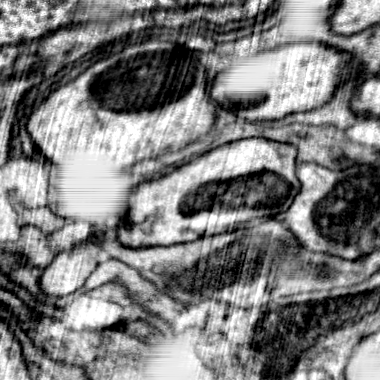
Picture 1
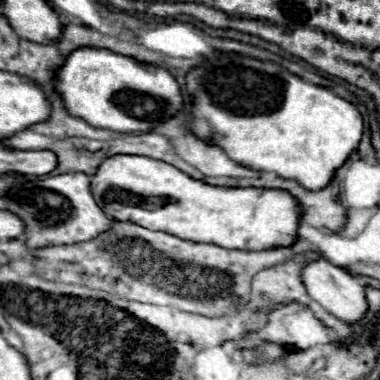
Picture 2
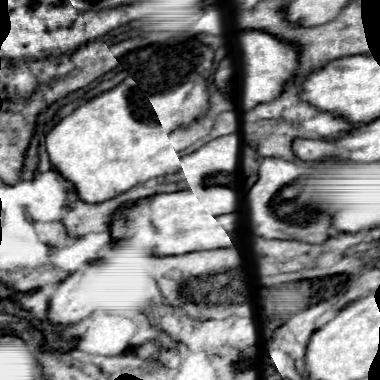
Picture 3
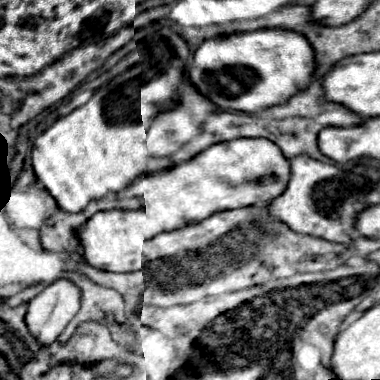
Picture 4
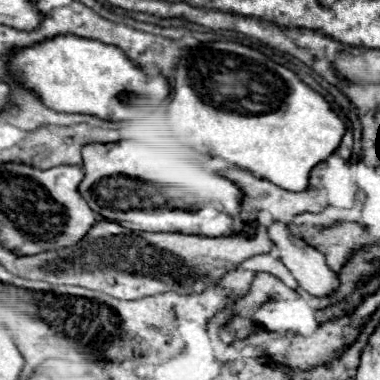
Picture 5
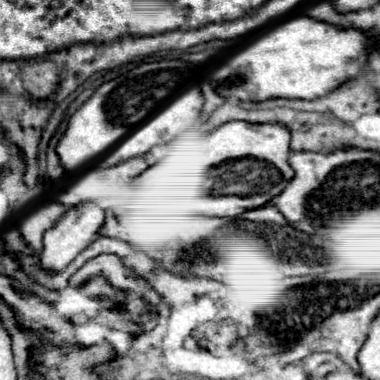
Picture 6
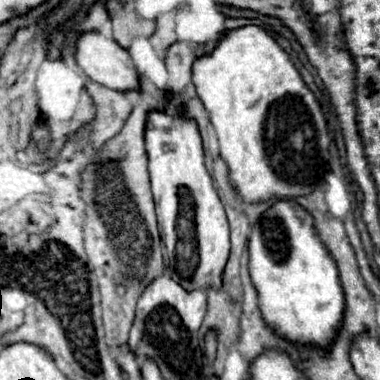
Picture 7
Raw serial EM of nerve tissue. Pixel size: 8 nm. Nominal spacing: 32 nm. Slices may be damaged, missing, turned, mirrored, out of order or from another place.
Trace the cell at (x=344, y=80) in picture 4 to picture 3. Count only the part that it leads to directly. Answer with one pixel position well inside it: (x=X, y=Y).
(x=358, y=88)

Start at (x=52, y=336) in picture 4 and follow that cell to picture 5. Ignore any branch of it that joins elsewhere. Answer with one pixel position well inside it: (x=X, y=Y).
(x=306, y=265)

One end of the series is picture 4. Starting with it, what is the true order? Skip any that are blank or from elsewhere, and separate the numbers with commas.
4, 2, 3, 7, 1, 5, 6

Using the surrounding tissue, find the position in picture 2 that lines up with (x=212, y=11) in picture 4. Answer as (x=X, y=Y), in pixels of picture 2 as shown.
(x=157, y=39)

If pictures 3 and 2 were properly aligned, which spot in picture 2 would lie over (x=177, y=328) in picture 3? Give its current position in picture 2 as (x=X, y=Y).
(x=232, y=322)

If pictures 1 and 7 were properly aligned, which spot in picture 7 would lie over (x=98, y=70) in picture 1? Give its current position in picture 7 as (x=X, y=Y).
(x=304, y=96)

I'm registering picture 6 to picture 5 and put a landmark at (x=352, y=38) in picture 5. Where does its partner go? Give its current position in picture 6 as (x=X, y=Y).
(x=36, y=49)

